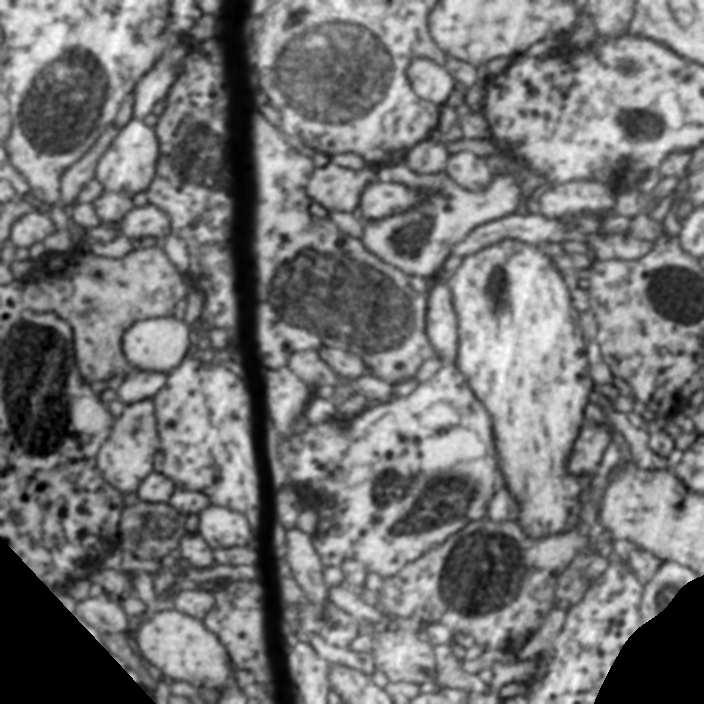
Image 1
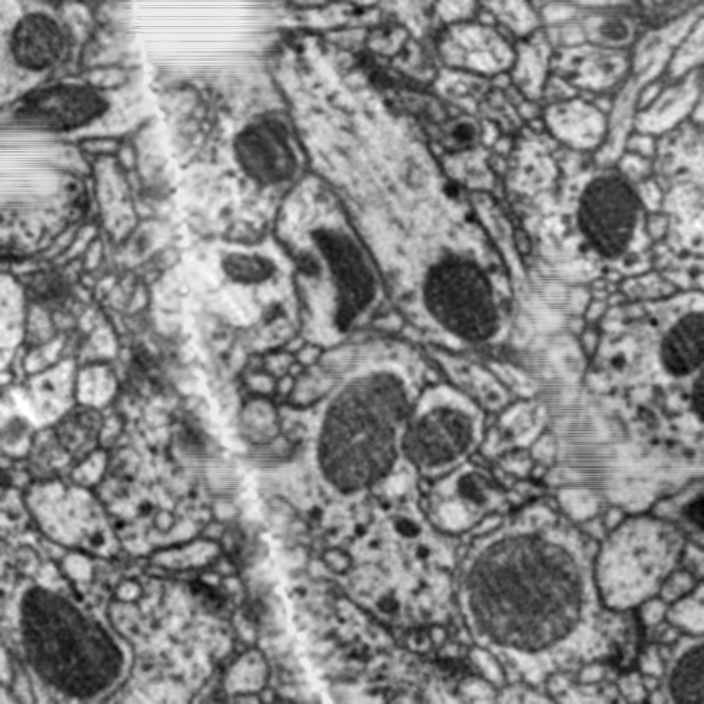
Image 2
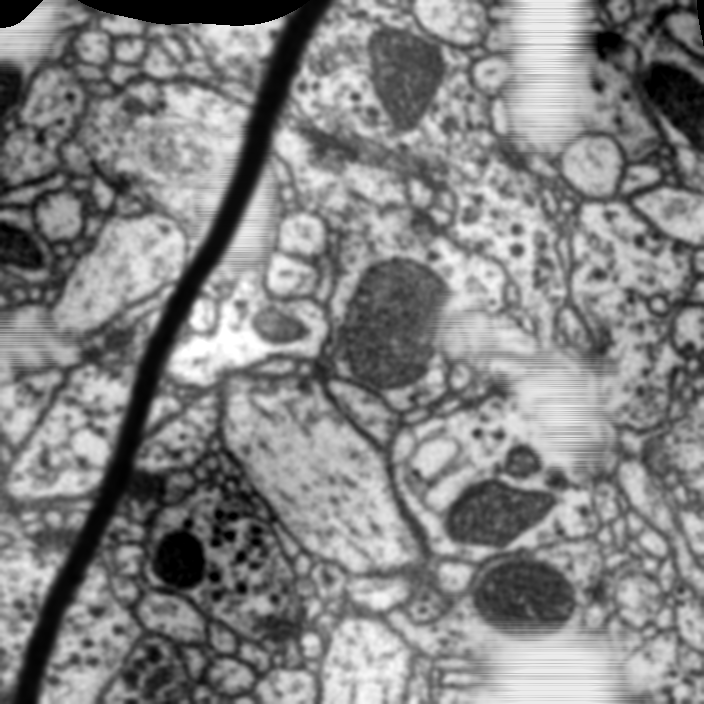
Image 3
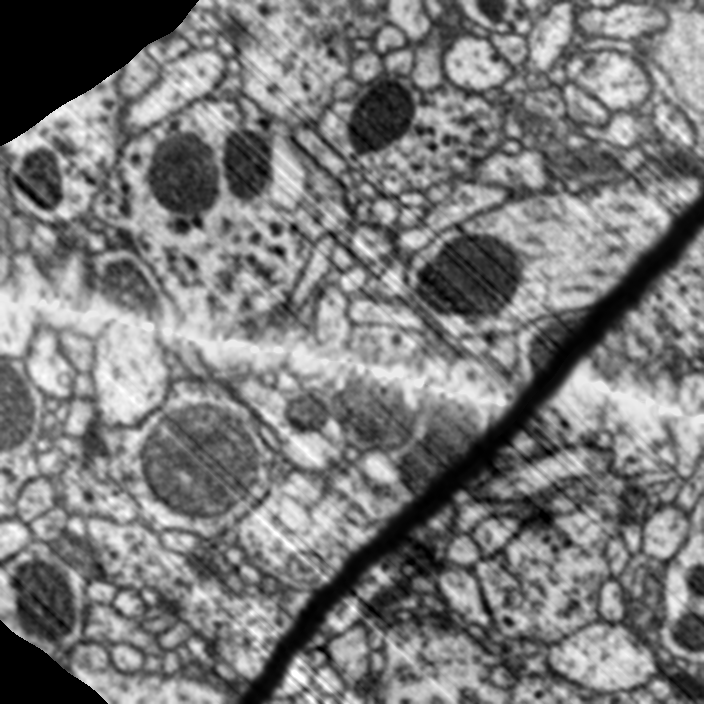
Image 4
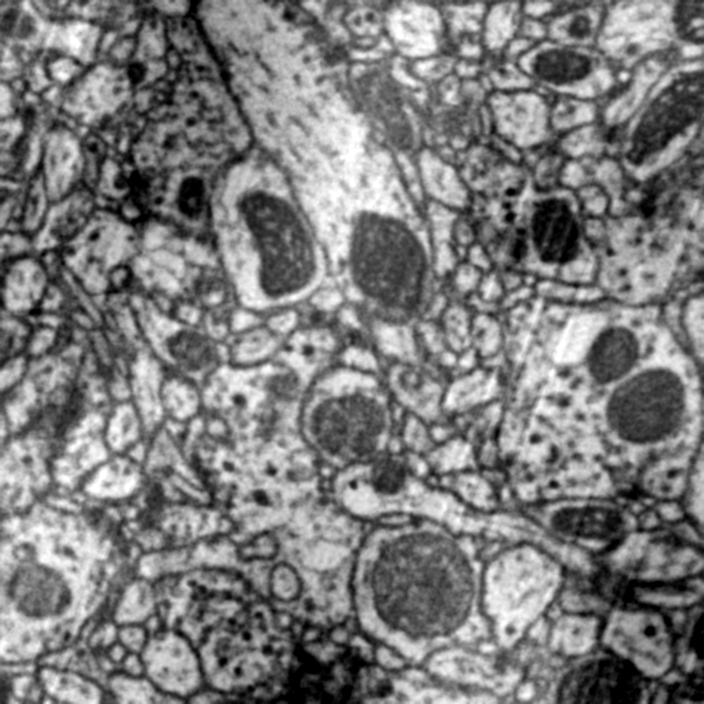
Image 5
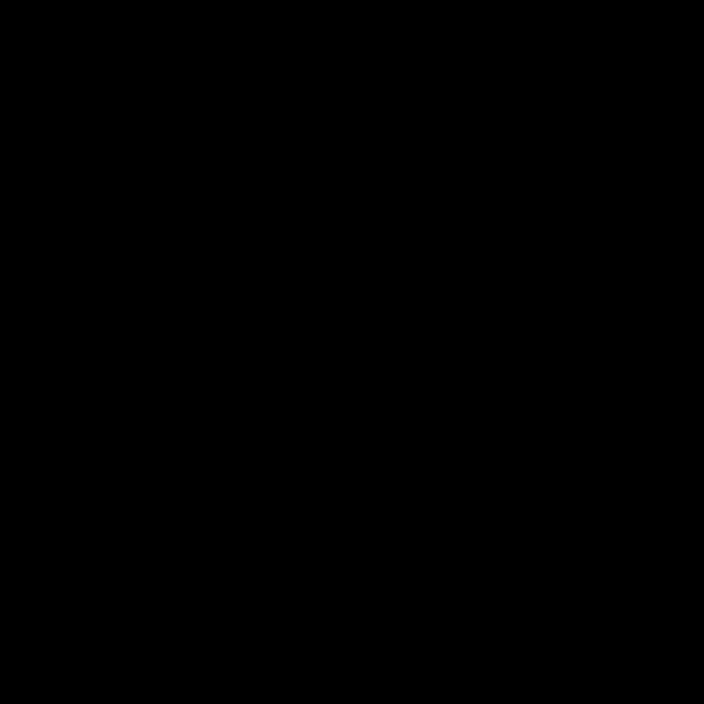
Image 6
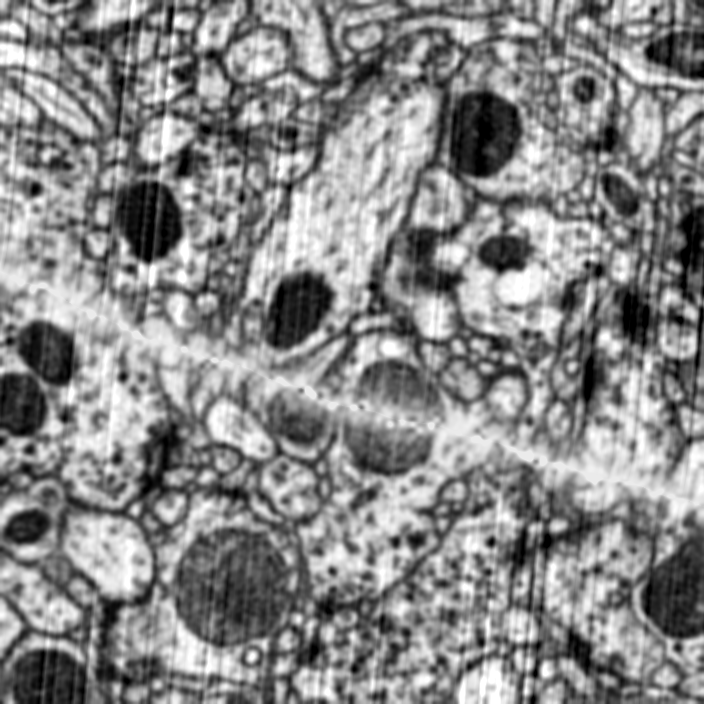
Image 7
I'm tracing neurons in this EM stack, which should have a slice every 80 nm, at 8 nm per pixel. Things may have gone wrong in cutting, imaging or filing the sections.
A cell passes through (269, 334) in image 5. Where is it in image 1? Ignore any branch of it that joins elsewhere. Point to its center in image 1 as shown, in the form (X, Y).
(311, 368)

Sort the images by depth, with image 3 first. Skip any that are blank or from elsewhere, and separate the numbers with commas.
3, 1, 7, 2, 4, 5

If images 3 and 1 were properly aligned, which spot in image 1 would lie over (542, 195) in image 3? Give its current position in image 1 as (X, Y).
(212, 326)

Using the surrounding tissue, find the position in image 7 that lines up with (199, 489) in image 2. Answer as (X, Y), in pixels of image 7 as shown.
(579, 448)

